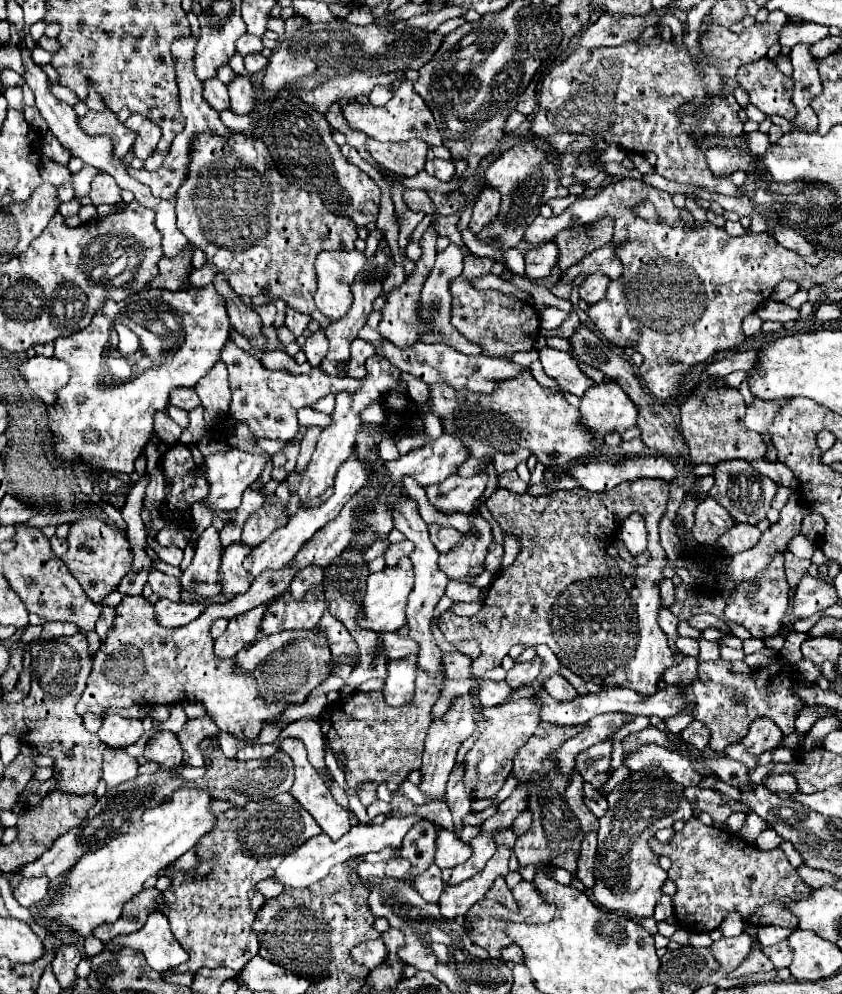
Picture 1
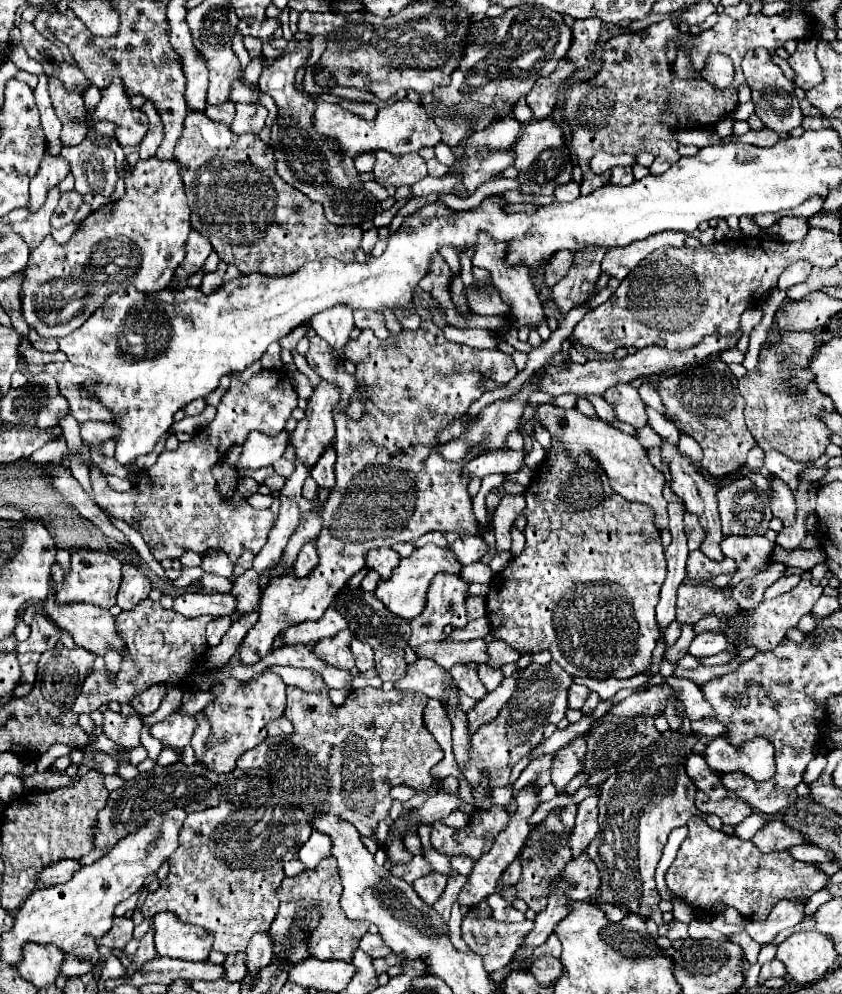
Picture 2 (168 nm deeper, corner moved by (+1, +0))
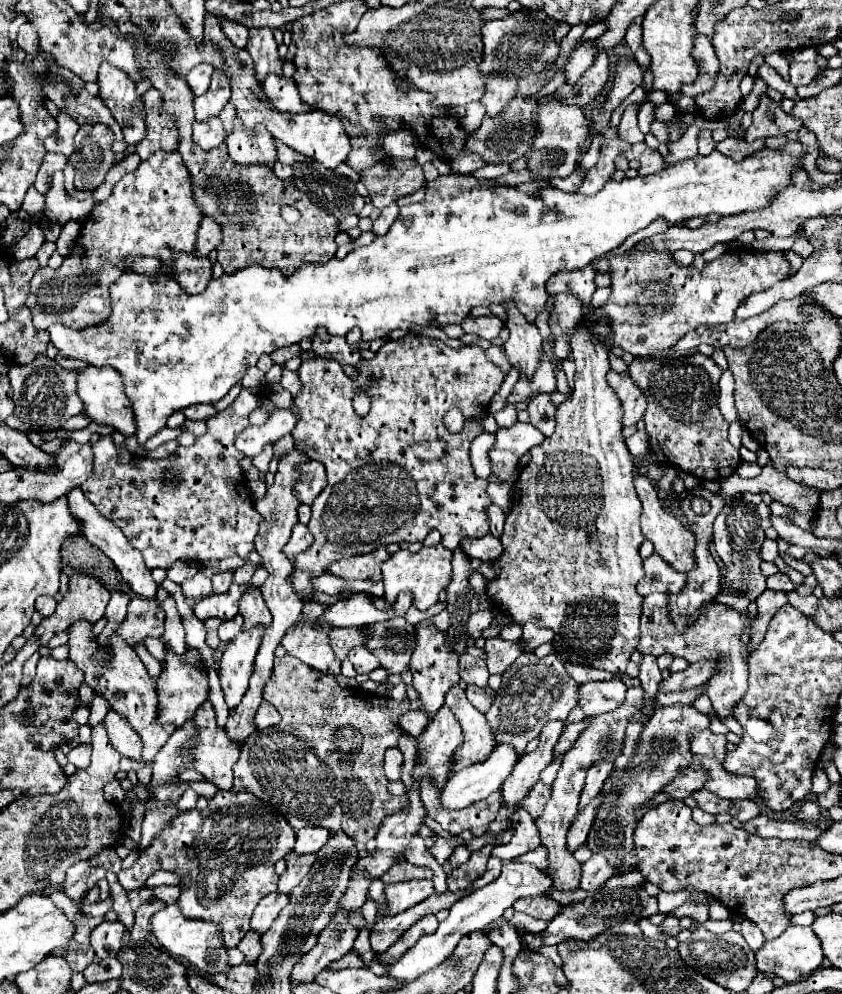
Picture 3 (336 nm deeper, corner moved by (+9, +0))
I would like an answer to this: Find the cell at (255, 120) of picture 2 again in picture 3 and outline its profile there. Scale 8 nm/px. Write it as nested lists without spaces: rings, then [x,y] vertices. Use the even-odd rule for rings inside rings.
[[[235,119],[235,131],[225,139],[225,145],[229,149],[229,155],[235,163],[239,165],[265,165],[265,167],[273,167],[275,161],[277,161],[277,149],[275,149],[275,143],[269,135],[269,131],[265,129],[265,125],[259,125],[257,127],[257,135],[249,135],[243,127],[241,127],[241,121]]]

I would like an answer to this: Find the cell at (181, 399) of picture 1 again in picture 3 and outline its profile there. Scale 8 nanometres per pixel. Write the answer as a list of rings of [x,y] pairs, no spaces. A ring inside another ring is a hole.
[[[193,405],[193,407],[183,409],[183,413],[191,421],[207,421],[209,417],[217,415],[217,409],[213,405]]]

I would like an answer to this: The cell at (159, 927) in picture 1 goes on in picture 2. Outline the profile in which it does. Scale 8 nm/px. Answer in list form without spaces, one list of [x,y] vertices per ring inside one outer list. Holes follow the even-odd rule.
[[[157,913],[153,927],[157,955],[183,961],[205,961],[209,957],[213,935],[203,927],[179,923],[173,913]]]

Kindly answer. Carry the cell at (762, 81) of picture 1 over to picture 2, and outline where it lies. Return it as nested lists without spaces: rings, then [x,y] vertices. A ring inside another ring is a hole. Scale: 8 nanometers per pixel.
[[[751,49],[743,57],[743,73],[747,79],[747,85],[753,91],[753,103],[755,103],[755,115],[765,123],[765,127],[777,131],[777,133],[789,133],[791,129],[801,125],[801,109],[799,101],[795,97],[795,85],[791,79],[787,79],[779,65],[773,63],[767,49]]]

